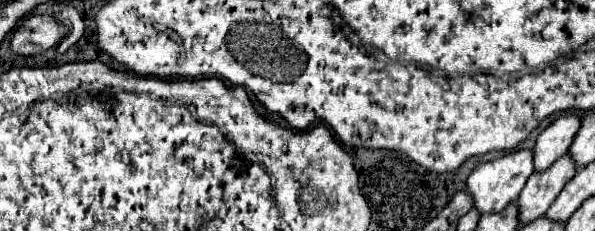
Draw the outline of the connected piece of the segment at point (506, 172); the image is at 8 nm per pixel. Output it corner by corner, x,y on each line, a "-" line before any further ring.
516,150
516,152
504,154
498,160
492,160
492,162
486,162
486,164
480,164
478,168
474,168
474,172
466,180
466,192
472,196
474,208
480,214
502,212
510,202
516,202
520,188
524,188
524,184
532,172
534,172
532,152
530,150

